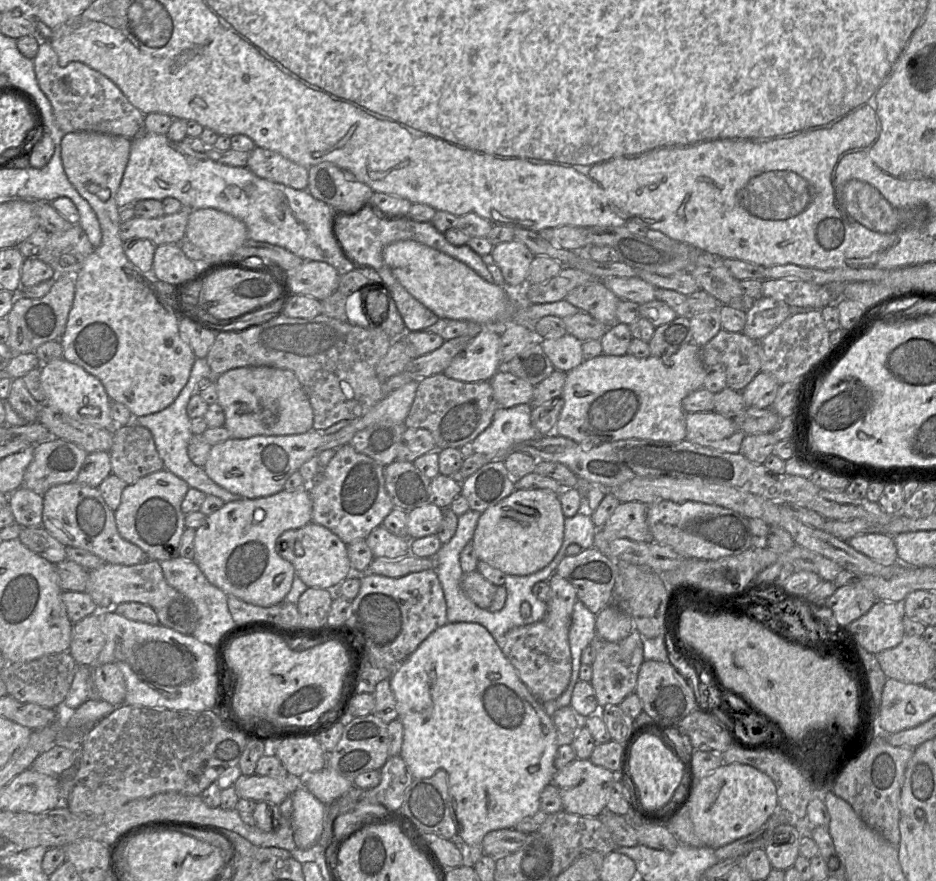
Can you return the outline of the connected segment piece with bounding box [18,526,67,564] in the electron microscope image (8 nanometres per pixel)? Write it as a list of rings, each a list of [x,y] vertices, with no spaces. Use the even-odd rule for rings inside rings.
[[[43,526],[22,528],[18,539],[31,551],[53,564],[67,559],[66,546],[54,538]]]

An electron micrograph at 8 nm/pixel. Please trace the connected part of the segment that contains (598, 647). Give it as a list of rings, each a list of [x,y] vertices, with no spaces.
[[[634,629],[626,638],[618,642],[609,642],[596,634],[590,643],[595,649],[595,659],[591,664],[590,681],[600,708],[606,705],[619,705],[631,693],[635,693],[638,672],[644,662],[642,635]]]

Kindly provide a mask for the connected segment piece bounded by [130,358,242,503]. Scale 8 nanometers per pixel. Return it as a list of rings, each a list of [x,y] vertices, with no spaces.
[[[197,358],[186,386],[169,407],[157,413],[134,417],[130,424],[138,424],[151,431],[158,453],[164,463],[164,469],[184,480],[190,488],[195,488],[206,495],[218,497],[225,503],[240,500],[242,497],[230,493],[213,482],[206,474],[204,468],[195,465],[188,454],[188,447],[194,434],[191,430],[191,418],[187,414],[187,406],[191,397],[196,394],[196,385],[202,378],[216,380],[217,375],[212,371],[206,358]]]

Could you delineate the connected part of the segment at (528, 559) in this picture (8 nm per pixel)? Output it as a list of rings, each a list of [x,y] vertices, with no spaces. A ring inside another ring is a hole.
[[[520,489],[488,507],[478,519],[472,544],[480,561],[506,575],[530,575],[547,566],[559,551],[564,537],[559,495],[548,489]]]

